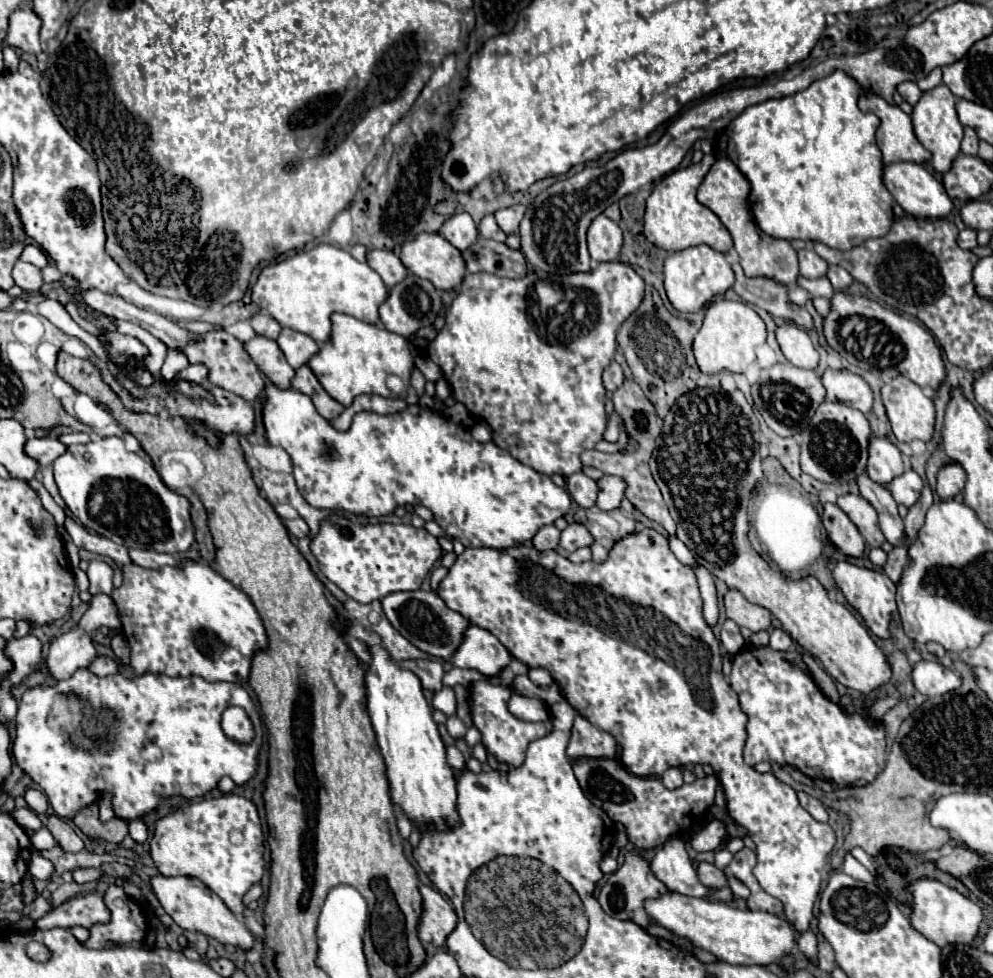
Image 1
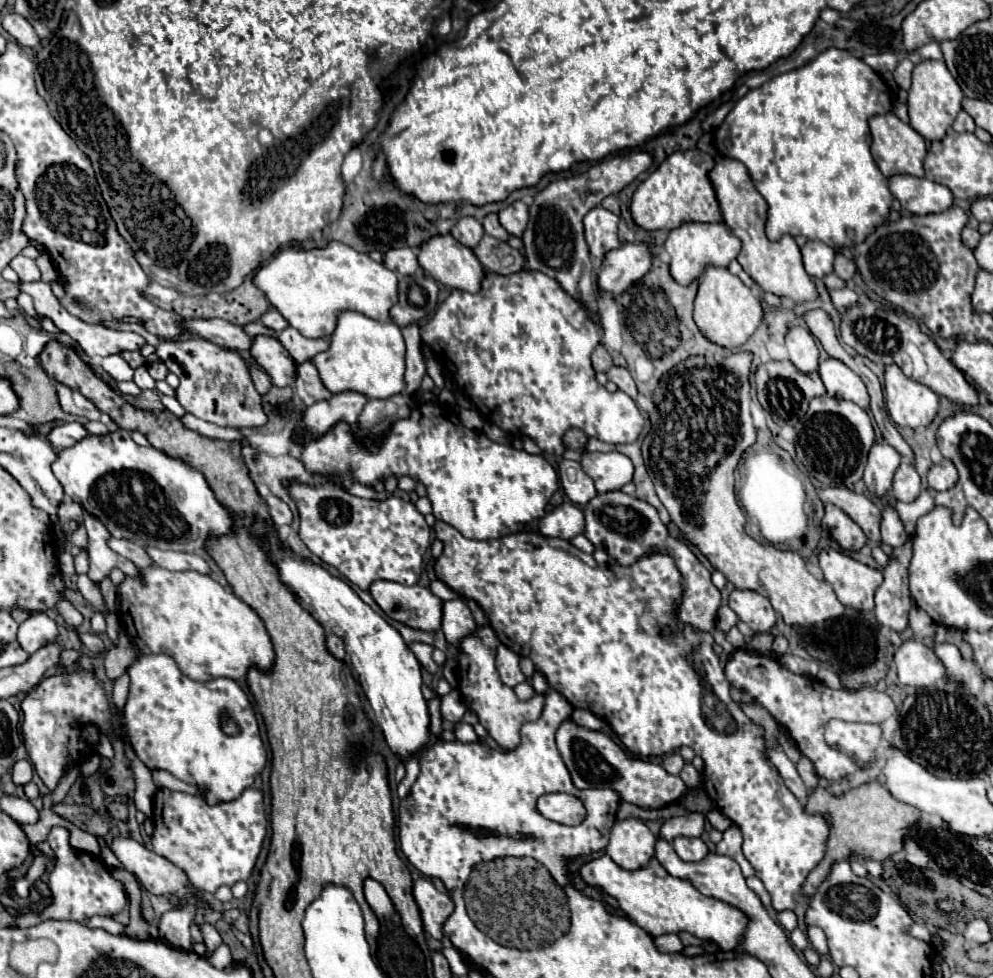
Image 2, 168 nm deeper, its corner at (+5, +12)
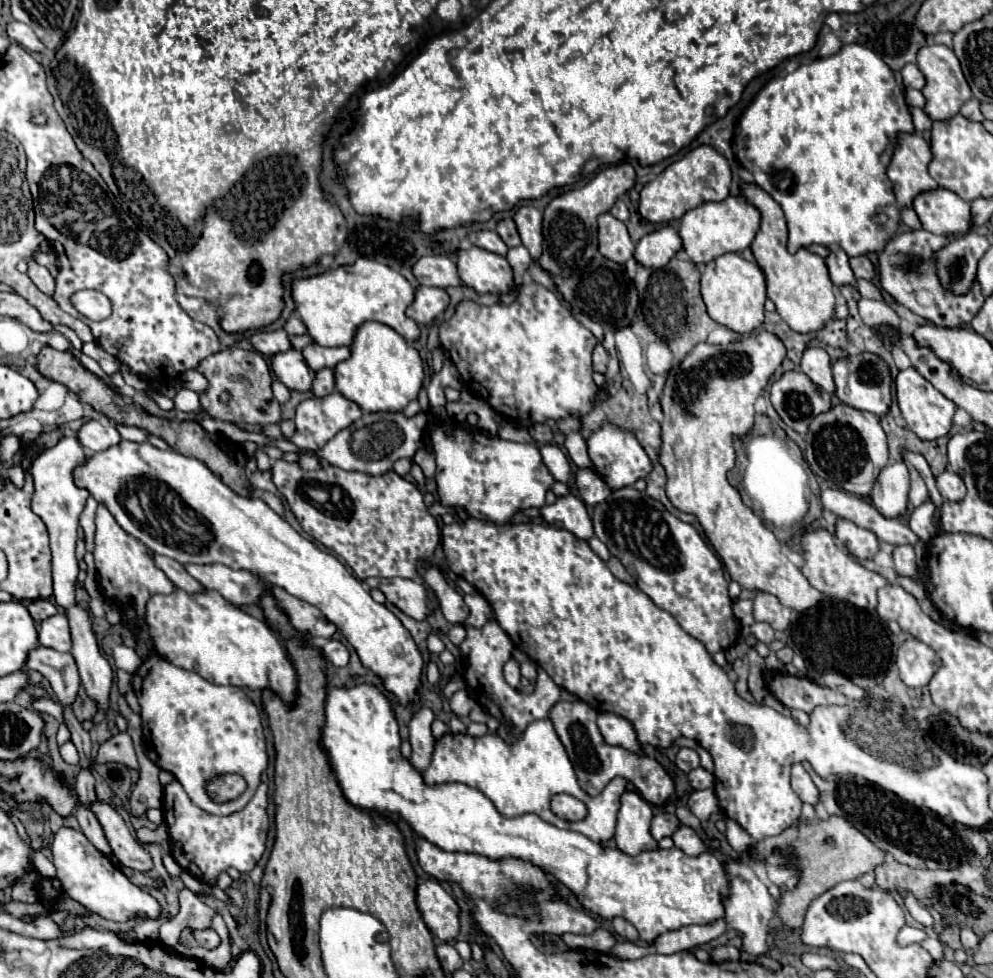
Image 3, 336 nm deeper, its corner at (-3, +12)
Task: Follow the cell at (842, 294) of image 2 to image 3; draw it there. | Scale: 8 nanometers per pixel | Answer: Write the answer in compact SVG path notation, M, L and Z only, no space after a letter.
M861 299L859 301L859 313L865 325L869 325L871 329L877 327L891 327L897 329L899 327L899 317L897 313L885 303L885 301L873 301L873 299Z

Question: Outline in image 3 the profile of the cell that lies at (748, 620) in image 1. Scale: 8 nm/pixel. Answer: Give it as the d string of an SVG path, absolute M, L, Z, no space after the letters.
M757 593L755 601L753 601L753 615L757 621L765 621L769 623L773 629L783 631L789 627L789 617L791 617L791 609L781 605L779 599L775 595L769 593Z

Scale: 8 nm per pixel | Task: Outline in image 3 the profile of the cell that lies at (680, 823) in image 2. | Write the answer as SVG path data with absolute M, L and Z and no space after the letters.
M659 813L651 819L651 835L657 841L663 837L669 837L677 827L679 827L679 819L669 813Z

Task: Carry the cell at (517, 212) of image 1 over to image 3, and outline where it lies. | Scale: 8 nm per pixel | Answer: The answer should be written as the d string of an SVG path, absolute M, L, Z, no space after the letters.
M521 207L515 213L515 223L521 235L523 245L529 249L533 261L539 259L543 251L543 235L541 235L541 213L535 207Z

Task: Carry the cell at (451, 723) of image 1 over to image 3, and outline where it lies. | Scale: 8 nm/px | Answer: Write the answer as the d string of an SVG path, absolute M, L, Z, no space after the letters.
M461 689L461 691L457 691L453 697L451 697L451 709L453 709L453 713L457 715L457 717L461 717L461 719L467 719L467 715L469 715L469 711L473 709L473 705L477 703L477 699L467 691L467 689Z

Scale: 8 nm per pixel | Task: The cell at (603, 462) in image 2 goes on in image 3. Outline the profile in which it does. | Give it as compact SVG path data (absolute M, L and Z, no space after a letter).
M605 423L601 429L593 431L591 437L587 439L587 447L589 447L589 457L591 457L593 465L597 467L597 471L601 475L605 475L605 483L611 489L629 487L637 479L647 477L649 471L653 469L651 459L647 457L645 449L639 445L635 433L631 429L621 429L621 427L613 425L613 423Z

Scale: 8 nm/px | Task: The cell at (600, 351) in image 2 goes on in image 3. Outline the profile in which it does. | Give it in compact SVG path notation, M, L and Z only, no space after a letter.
M595 345L595 349L593 349L593 371L605 373L605 369L607 369L607 353L605 353L603 345Z

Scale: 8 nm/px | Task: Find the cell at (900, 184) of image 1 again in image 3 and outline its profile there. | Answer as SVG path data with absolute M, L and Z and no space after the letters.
M947 189L917 195L913 209L923 227L935 235L959 239L977 229L971 219L971 205Z

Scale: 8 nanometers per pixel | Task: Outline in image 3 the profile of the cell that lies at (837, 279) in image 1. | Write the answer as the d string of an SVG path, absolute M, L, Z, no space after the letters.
M865 255L851 257L849 263L851 263L851 269L853 269L853 273L855 273L857 279L869 279L869 281L871 281L871 279L877 277L877 271L875 271L873 263L871 263Z

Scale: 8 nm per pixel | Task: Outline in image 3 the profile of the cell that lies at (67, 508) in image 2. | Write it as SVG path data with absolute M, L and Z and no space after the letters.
M93 497L87 499L87 505L79 517L79 525L85 531L85 543L87 543L87 551L93 551L93 533L95 533L95 509L97 509L97 501Z

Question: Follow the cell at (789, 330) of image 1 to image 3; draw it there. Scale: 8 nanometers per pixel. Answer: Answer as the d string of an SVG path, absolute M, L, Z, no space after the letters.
M807 347L801 359L801 371L825 393L835 395L835 381L831 375L831 361L825 349L821 347Z

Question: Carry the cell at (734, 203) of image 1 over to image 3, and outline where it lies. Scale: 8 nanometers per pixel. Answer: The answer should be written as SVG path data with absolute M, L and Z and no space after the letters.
M743 185L743 197L761 211L761 229L751 243L755 261L767 277L767 297L775 303L777 313L797 333L811 333L825 327L835 317L833 283L827 273L825 259L799 249L795 255L787 251L787 225L779 203L757 185Z

